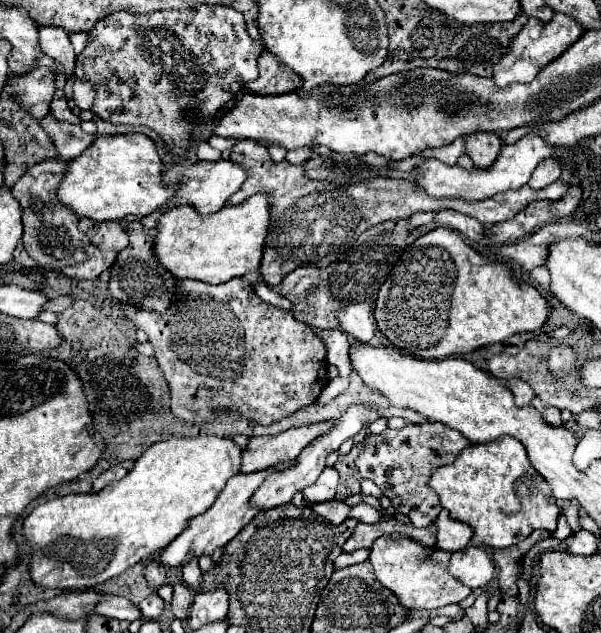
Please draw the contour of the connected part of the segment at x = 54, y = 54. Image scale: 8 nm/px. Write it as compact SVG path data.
M41 26L39 28L39 44L43 54L51 56L57 64L63 66L65 78L69 78L75 70L75 54L65 30L55 26Z

